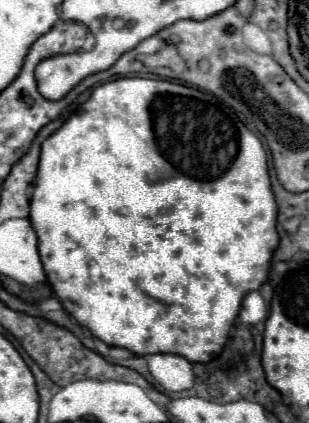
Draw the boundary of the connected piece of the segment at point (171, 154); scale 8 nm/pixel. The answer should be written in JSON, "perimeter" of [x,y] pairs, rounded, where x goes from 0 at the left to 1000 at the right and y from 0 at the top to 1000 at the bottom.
{"perimeter":[[[447,180],[375,184],[311,203],[291,232],[259,251],[259,265],[233,270],[168,322],[142,331],[110,426],[110,459],[97,473],[97,525],[123,558],[123,596],[155,671],[252,766],[285,775],[343,813],[408,823],[447,842],[550,832],[595,842],[615,856],[680,856],[718,832],[738,785],[770,747],[783,704],[861,667],[880,596],[906,572],[893,511],[900,492],[874,444],[861,359],[835,322],[816,317],[757,265],[718,255],[686,222],[544,189]]]}

